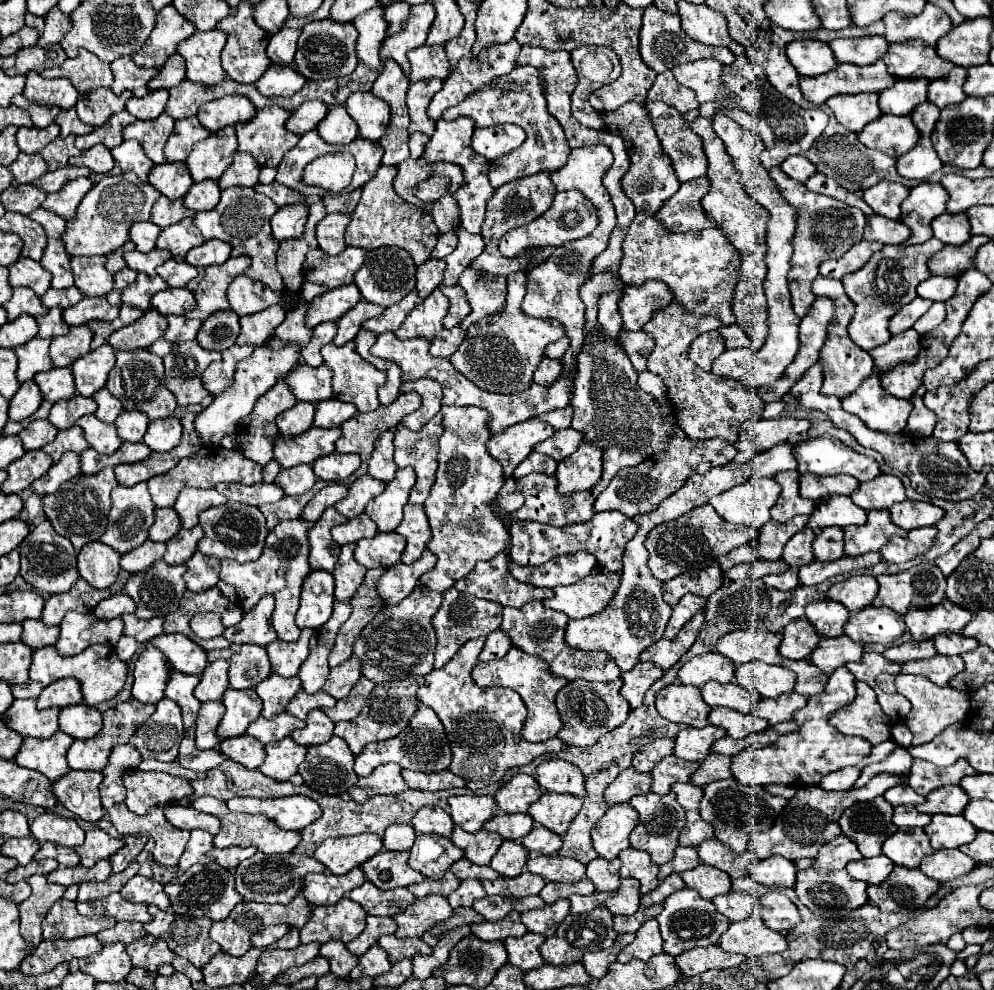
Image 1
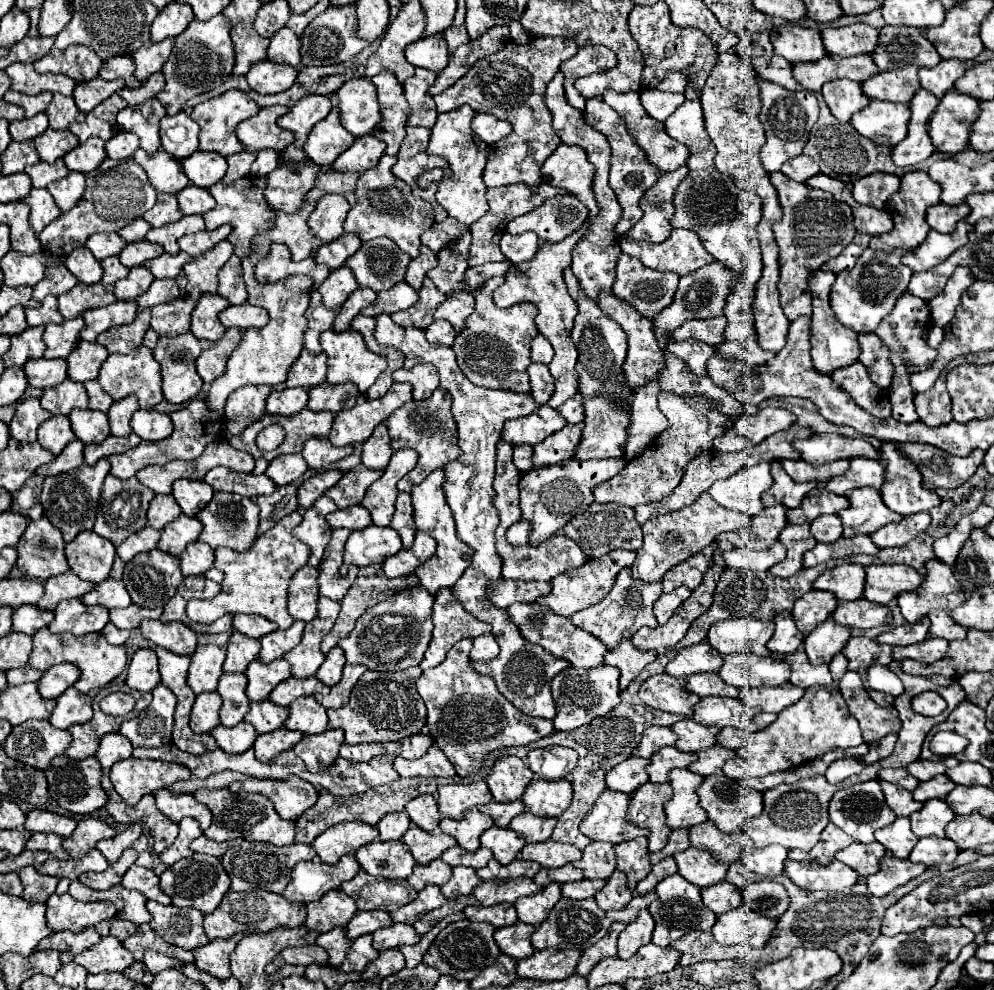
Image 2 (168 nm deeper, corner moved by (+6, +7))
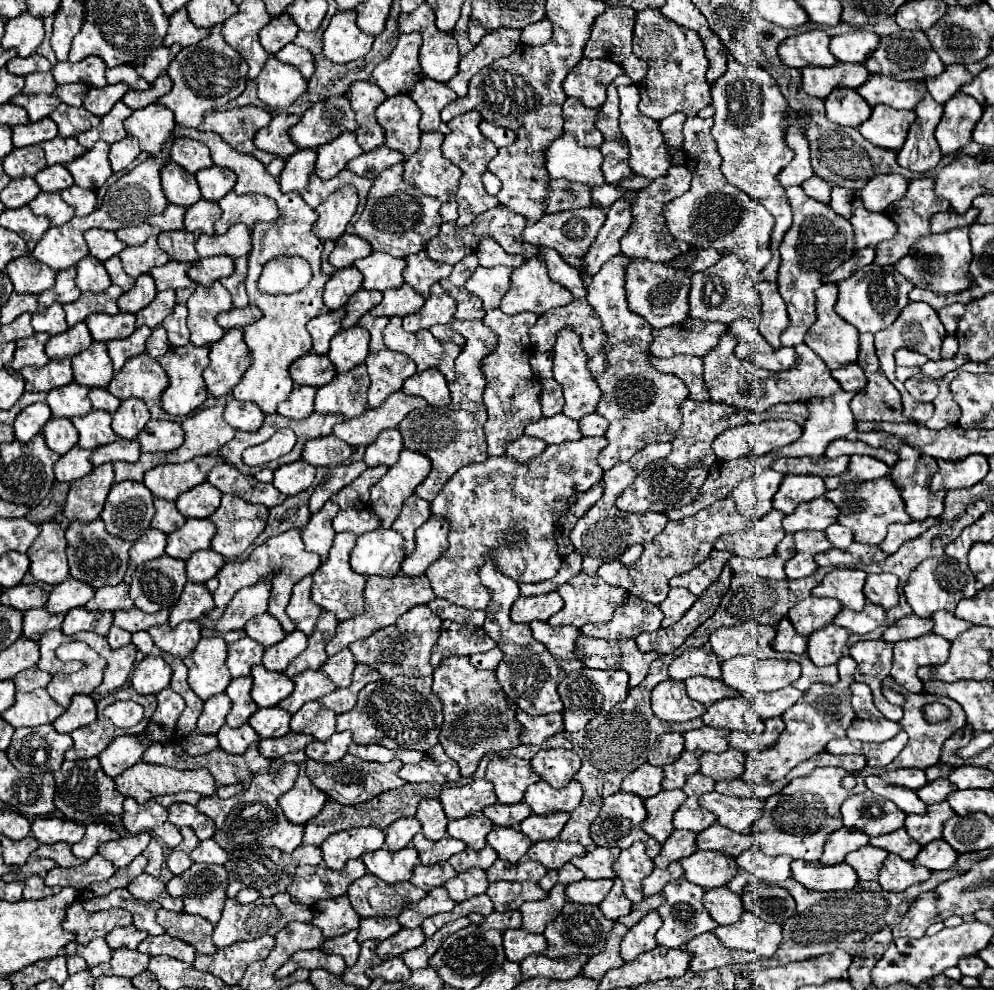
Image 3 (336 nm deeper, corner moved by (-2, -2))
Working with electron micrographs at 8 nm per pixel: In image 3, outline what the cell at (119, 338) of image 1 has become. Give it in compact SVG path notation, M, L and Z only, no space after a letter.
M140 327L126 339L116 339L116 341L106 343L114 371L118 371L130 357L144 353L144 343L150 337L150 333L152 333L150 327Z

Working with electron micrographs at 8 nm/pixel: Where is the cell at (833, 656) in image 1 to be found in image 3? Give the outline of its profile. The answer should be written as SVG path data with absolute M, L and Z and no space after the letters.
M834 623L814 631L808 637L808 657L814 665L834 665L842 657L842 649L848 641L848 631Z

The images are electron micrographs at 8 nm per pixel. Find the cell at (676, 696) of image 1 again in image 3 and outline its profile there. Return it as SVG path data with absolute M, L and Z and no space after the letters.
M666 679L652 691L652 711L662 721L688 721L700 717L706 707L686 695L684 683Z

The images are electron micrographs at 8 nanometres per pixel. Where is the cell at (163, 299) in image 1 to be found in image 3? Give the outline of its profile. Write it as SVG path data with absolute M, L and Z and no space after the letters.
M172 289L158 291L154 301L136 313L136 327L148 325L152 329L160 325L172 313L174 305L176 305L176 293Z

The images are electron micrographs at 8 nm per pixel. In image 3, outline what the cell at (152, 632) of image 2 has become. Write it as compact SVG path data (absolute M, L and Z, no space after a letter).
M194 621L180 623L178 627L170 627L168 623L156 625L156 627L148 629L148 633L162 651L166 651L174 657L180 657L180 659L188 657L200 641L200 625Z

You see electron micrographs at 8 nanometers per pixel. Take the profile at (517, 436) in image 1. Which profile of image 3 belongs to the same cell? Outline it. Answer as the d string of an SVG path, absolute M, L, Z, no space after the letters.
M552 415L552 417L542 417L536 423L530 423L524 433L528 433L530 437L538 437L542 441L546 441L548 445L552 443L564 443L564 441L576 441L582 439L578 421L566 417L566 415Z

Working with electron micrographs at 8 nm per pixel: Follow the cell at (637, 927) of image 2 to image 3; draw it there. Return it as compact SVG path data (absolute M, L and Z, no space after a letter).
M652 911L640 919L638 925L630 927L620 943L620 957L628 963L634 961L640 953L656 947L656 931L660 929L662 919L658 911Z

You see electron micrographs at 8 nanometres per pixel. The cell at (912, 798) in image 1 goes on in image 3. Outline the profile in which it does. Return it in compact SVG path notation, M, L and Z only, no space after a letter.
M894 769L894 771L886 771L884 775L884 781L888 781L890 785L900 785L900 787L906 787L906 789L912 789L912 791L918 791L920 787L926 785L926 777L924 777L924 771L922 769Z

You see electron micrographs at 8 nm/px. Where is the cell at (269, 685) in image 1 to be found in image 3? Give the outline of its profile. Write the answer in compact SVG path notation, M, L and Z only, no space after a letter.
M262 665L252 667L252 699L258 707L276 707L294 691L294 681L284 673L268 671Z

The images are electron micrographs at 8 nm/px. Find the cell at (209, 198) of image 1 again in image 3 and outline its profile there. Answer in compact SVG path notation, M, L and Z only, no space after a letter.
M198 201L196 205L186 209L184 225L188 231L202 231L206 235L214 233L214 223L220 219L222 209L218 203L212 201Z

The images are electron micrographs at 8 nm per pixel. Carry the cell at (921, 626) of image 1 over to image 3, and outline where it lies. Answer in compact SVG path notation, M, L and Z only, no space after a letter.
M948 555L930 557L930 559L922 561L910 573L910 579L904 587L908 605L912 607L912 611L918 617L930 617L934 611L940 611L940 609L954 611L962 597L974 597L976 591L978 591L976 589L976 577L972 577L972 571L968 569L968 563L966 561L956 561Z

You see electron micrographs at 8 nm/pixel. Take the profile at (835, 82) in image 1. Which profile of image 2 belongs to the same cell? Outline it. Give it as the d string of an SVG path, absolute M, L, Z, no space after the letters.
M826 54L818 62L808 62L808 64L796 64L794 66L794 78L796 82L810 92L820 92L820 88L836 78L848 78L854 82L864 82L878 74L880 70L876 68L872 56L852 56L852 58L842 58L834 54Z

